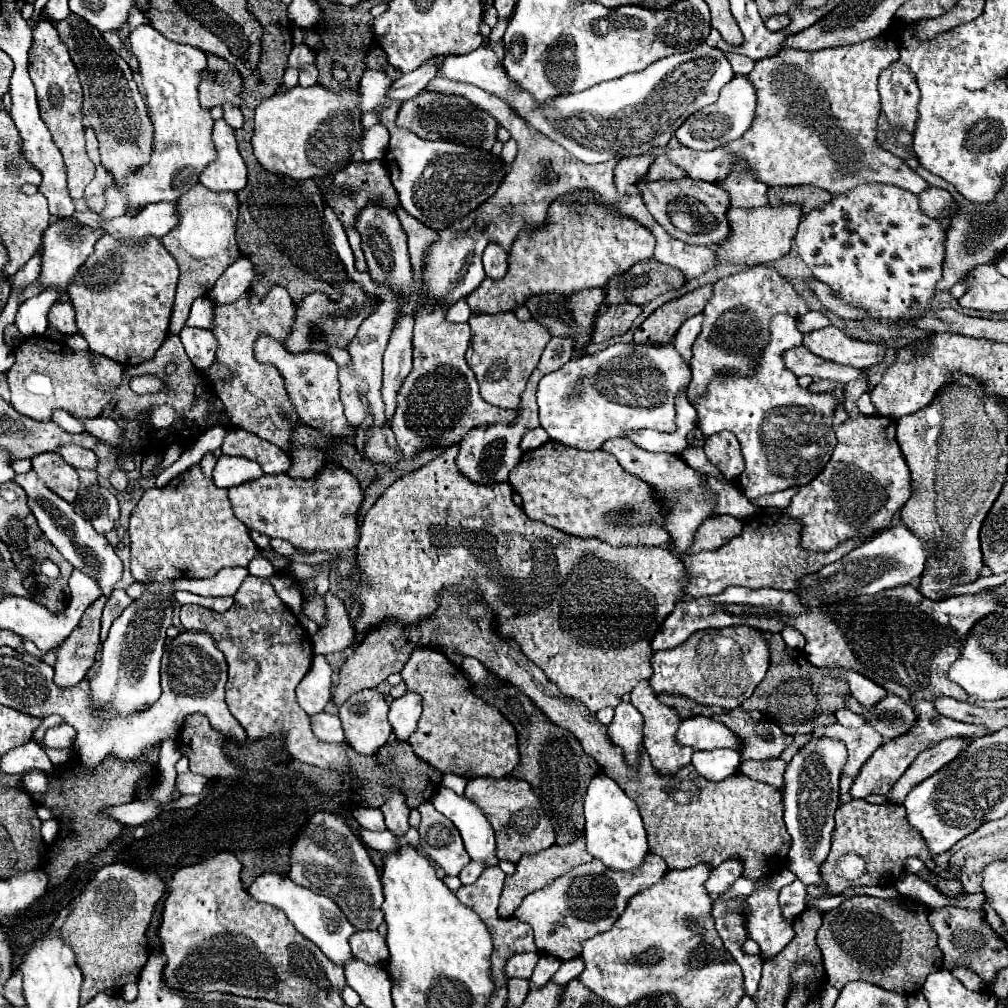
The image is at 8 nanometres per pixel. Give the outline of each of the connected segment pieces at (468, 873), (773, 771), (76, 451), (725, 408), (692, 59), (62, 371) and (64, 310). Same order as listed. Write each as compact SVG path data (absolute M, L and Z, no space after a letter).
M469 861L469 863L461 869L459 879L461 879L463 885L471 885L471 883L477 881L477 877L479 877L483 871L485 871L485 865L483 865L483 863L479 863L479 861Z
M765 759L765 761L741 761L739 771L751 779L773 785L775 789L783 787L783 773L787 763L783 759Z
M73 443L57 447L57 455L61 455L61 459L65 459L75 469L95 469L97 467L95 453L79 445L73 445Z
M785 315L773 317L771 341L761 357L761 369L753 377L719 373L719 377L713 377L707 393L693 403L699 417L697 427L703 435L723 429L737 435L745 457L745 471L737 485L749 499L809 483L823 471L835 449L831 421L839 399L831 393L811 393L799 387L797 377L783 363L785 351L799 345L803 345L803 333L797 329L795 319Z
M481 21L481 47L465 55L451 55L445 59L439 75L477 85L505 99L521 119L585 163L603 163L607 157L621 159L643 155L649 147L667 145L679 125L685 123L689 115L717 101L721 87L735 77L725 53L703 43L693 51L665 57L641 73L629 73L621 79L595 85L587 91L559 95L557 99L539 105L533 101L531 93L511 81L501 59L497 59L491 49L489 33L489 25Z
M29 337L15 349L15 363L5 373L11 389L11 405L35 421L51 421L55 409L69 411L77 419L95 419L103 413L113 391L123 379L123 365L101 357L101 365L89 365L89 351L73 351L63 341Z
M55 303L49 311L49 323L63 335L79 333L75 325L75 311L71 303Z

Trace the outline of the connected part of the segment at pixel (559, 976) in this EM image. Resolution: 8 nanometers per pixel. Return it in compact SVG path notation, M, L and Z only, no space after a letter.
M575 957L575 959L569 959L569 961L563 961L559 971L553 975L553 983L559 983L559 985L567 985L571 979L579 977L581 971L585 969L585 963L583 963L583 957Z

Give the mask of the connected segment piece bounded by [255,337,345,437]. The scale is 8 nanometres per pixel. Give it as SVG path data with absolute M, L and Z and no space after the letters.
M257 341L257 359L277 365L281 375L285 377L285 385L289 391L289 397L301 417L301 421L323 421L321 433L331 435L331 437L345 437L345 415L343 415L343 405L339 399L339 381L337 381L337 363L323 355L323 353L313 353L313 351L303 351L303 353L287 353L285 347L277 345L277 341Z

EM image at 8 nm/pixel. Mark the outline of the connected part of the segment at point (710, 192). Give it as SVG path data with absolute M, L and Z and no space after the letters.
M685 177L679 181L639 181L637 187L641 189L641 199L653 219L657 219L659 225L665 227L665 231L675 239L691 245L719 245L729 235L729 223L725 217L729 199L727 193L715 183Z

